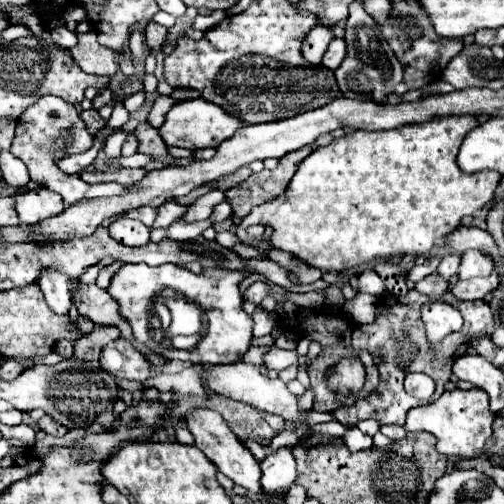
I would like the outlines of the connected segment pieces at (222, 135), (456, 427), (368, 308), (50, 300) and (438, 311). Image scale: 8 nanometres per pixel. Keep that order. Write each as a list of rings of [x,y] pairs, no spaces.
[[[192,99],[192,101],[178,101],[170,107],[166,113],[166,121],[158,129],[160,137],[168,147],[184,147],[184,149],[202,149],[202,147],[218,147],[222,141],[230,139],[238,127],[244,123],[228,113],[224,113],[218,105],[204,101],[204,99]]]
[[[454,389],[454,391],[444,391],[434,403],[410,409],[404,427],[408,431],[432,433],[438,439],[436,449],[446,457],[464,455],[468,451],[470,453],[478,451],[482,457],[484,455],[482,447],[486,445],[486,439],[490,439],[492,435],[492,421],[494,421],[494,413],[490,413],[488,395],[482,389],[470,389],[470,391]]]
[[[358,293],[352,301],[344,303],[344,311],[356,325],[372,323],[376,317],[376,297],[368,293]]]
[[[46,269],[42,271],[42,279],[38,279],[38,287],[42,289],[46,303],[52,311],[66,315],[70,309],[70,277],[62,275],[60,271]]]
[[[430,301],[422,307],[422,319],[426,325],[428,341],[430,345],[440,343],[448,333],[454,333],[462,327],[462,315],[458,309],[442,303],[442,301]]]

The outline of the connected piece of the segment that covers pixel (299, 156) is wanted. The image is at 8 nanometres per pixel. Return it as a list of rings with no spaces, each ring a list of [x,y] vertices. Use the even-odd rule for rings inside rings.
[[[306,145],[306,147],[302,147],[298,151],[292,151],[292,153],[286,153],[286,157],[280,159],[280,163],[274,171],[264,169],[256,175],[250,175],[240,185],[228,189],[224,195],[234,209],[234,217],[244,219],[250,213],[252,207],[262,205],[266,201],[272,201],[274,197],[284,193],[292,175],[296,173],[298,165],[310,153],[312,153],[312,145]]]

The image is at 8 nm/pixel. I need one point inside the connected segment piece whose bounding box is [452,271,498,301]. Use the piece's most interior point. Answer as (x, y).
(469, 290)

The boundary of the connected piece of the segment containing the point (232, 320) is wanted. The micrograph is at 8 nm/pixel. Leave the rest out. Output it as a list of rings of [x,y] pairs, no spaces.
[[[136,263],[136,265],[122,265],[122,269],[112,277],[110,281],[110,287],[108,287],[108,293],[118,301],[120,305],[120,313],[124,315],[124,319],[130,323],[132,327],[132,333],[134,333],[134,339],[136,339],[136,329],[140,331],[140,321],[148,321],[152,311],[154,311],[154,299],[158,295],[158,291],[162,289],[174,289],[178,293],[182,293],[184,297],[192,299],[194,303],[198,305],[204,305],[206,303],[206,317],[208,317],[208,329],[206,329],[206,335],[198,341],[196,347],[188,349],[188,351],[178,351],[178,349],[170,349],[170,347],[158,347],[154,351],[158,351],[160,355],[168,357],[168,359],[180,359],[180,361],[190,361],[192,365],[222,365],[222,363],[232,363],[232,361],[238,361],[242,359],[242,355],[248,351],[250,347],[250,339],[252,339],[252,317],[244,313],[242,309],[242,295],[238,291],[238,283],[244,279],[244,273],[242,271],[226,271],[226,269],[204,269],[204,275],[194,275],[192,271],[184,269],[184,267],[178,267],[178,265],[172,265],[172,263],[164,263],[164,265],[158,265],[158,267],[150,267],[146,263]]]

